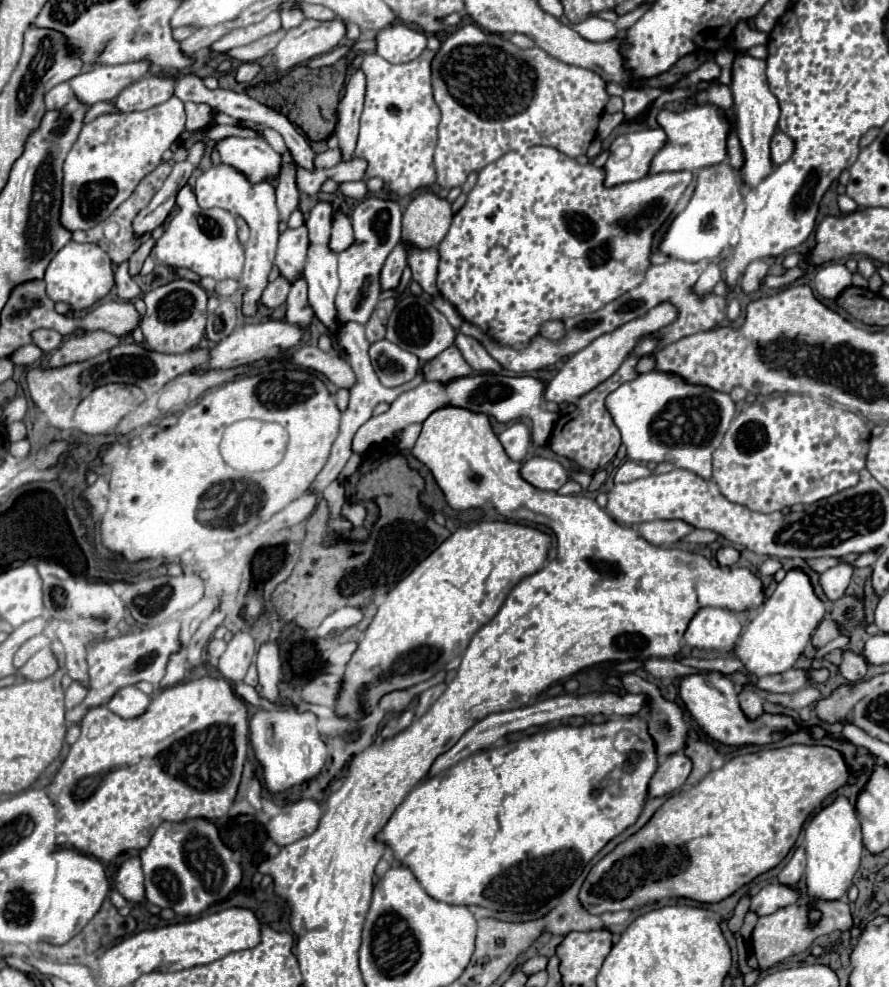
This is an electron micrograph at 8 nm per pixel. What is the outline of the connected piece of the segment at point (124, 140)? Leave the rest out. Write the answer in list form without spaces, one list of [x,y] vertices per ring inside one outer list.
[[[172,96],[168,102],[154,106],[144,112],[130,114],[102,114],[96,120],[84,124],[76,144],[68,152],[64,160],[64,184],[62,184],[62,208],[60,222],[66,230],[90,230],[96,222],[106,220],[138,186],[138,182],[148,176],[160,162],[162,154],[176,142],[180,132],[184,130],[186,112],[182,100]]]

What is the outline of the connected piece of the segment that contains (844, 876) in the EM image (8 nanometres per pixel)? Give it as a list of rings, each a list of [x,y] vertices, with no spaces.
[[[838,796],[830,806],[822,808],[822,812],[818,812],[812,818],[804,834],[804,848],[806,848],[806,858],[808,858],[808,864],[806,864],[808,896],[816,898],[814,904],[840,900],[852,884],[852,878],[860,866],[860,854],[864,850],[862,830],[856,818],[856,810],[844,796]]]

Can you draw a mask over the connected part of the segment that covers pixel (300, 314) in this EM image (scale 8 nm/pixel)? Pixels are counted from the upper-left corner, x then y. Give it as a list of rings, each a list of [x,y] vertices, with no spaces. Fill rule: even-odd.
[[[304,274],[296,278],[290,286],[290,294],[286,298],[286,322],[300,324],[304,328],[310,326],[312,320],[312,308],[306,298],[306,280]]]

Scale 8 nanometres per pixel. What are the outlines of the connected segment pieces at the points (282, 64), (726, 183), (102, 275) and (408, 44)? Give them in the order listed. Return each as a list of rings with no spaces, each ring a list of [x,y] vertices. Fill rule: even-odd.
[[[336,18],[332,22],[304,20],[300,26],[286,32],[274,50],[276,70],[290,70],[308,62],[314,56],[334,50],[346,36],[346,22]]]
[[[726,162],[702,168],[696,174],[696,190],[688,206],[672,220],[664,238],[660,240],[658,250],[670,258],[678,258],[684,262],[714,260],[728,244],[728,238],[732,230],[740,224],[742,214],[744,214],[744,202],[736,172]]]
[[[70,240],[48,264],[46,290],[54,302],[68,302],[74,310],[90,308],[94,302],[104,298],[114,286],[114,266],[108,254],[98,244],[78,244]]]
[[[388,26],[376,34],[376,54],[392,64],[418,58],[426,48],[426,34],[410,26]]]

